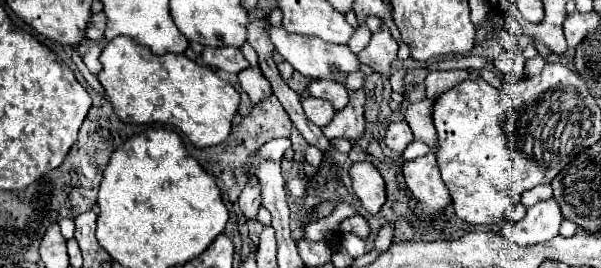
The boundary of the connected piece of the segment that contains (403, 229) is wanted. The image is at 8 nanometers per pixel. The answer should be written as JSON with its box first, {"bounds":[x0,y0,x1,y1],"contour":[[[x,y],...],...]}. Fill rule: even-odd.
{"bounds":[394,219,416,243],"contour":[[[406,219],[398,221],[398,223],[396,223],[396,235],[394,235],[394,241],[398,243],[398,241],[410,241],[410,239],[416,239],[416,233],[414,233],[414,229],[410,227],[410,223],[408,223]]]}

